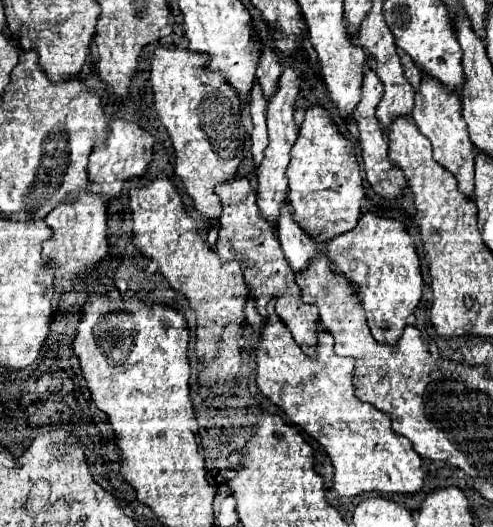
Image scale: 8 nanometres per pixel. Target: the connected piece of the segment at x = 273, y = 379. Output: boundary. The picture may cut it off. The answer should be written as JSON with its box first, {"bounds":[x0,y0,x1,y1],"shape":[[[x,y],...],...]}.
{"bounds":[256,299,426,497],"shape":[[[276,299],[268,303],[270,315],[262,325],[256,345],[256,383],[296,427],[324,447],[334,465],[334,489],[338,495],[352,497],[366,491],[412,495],[420,491],[426,475],[422,457],[412,449],[412,443],[406,437],[394,433],[388,413],[378,411],[374,405],[356,397],[354,359],[338,357],[332,347],[334,339],[324,329],[318,333],[314,357],[304,355],[292,339],[290,329],[272,311],[274,303]]]}

